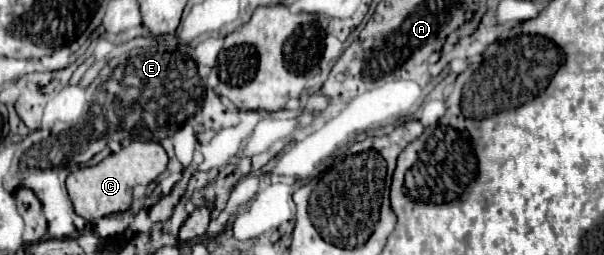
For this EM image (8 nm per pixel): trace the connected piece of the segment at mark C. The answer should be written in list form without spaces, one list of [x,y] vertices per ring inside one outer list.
[[[133,141],[129,147],[123,147],[119,153],[111,153],[99,165],[77,169],[75,173],[71,173],[67,177],[67,191],[69,191],[69,197],[73,201],[75,213],[81,215],[87,221],[93,221],[93,219],[99,219],[99,217],[105,217],[105,215],[111,215],[111,213],[121,213],[121,211],[131,209],[131,203],[133,203],[131,189],[135,185],[149,185],[151,181],[155,181],[167,169],[167,163],[169,163],[169,157],[167,157],[165,149],[159,143],[145,145],[143,141]]]

